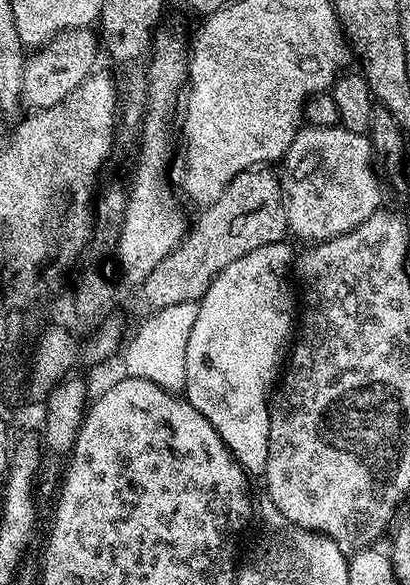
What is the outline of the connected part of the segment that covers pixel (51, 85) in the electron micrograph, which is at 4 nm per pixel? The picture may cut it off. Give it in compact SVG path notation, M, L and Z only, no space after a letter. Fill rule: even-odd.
M90 27L64 30L27 56L22 75L22 100L27 106L31 105L31 110L41 111L60 104L90 76L98 49L100 53L100 41L93 31Z

